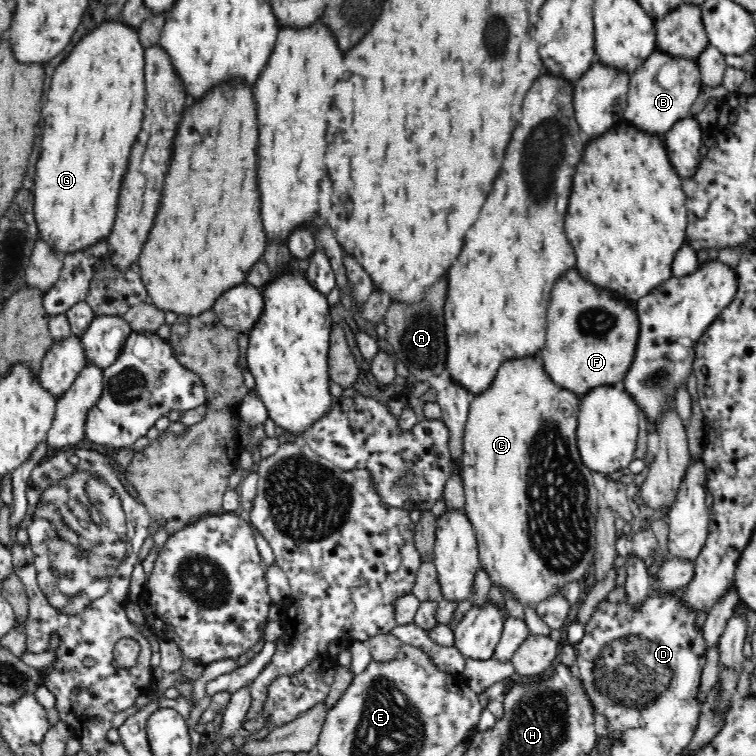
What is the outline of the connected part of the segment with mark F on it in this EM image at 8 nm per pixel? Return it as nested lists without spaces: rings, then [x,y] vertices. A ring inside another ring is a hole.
[[[570,272],[570,276],[560,276],[562,284],[554,288],[554,296],[550,298],[548,318],[546,318],[546,348],[538,352],[544,362],[544,371],[548,372],[551,382],[556,382],[561,390],[572,392],[581,398],[598,387],[614,386],[622,383],[626,372],[634,360],[639,336],[639,319],[635,313],[634,303],[618,300],[606,292],[598,292],[594,284],[586,284],[578,272]]]

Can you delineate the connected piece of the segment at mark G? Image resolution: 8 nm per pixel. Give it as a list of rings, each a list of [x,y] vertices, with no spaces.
[[[120,17],[118,20],[112,20],[110,24],[102,24],[102,28],[94,28],[94,32],[88,32],[76,46],[74,50],[66,56],[66,60],[54,70],[50,90],[46,92],[46,102],[42,106],[42,154],[39,154],[40,160],[36,163],[36,175],[34,178],[34,208],[35,223],[38,226],[40,236],[44,243],[60,254],[74,254],[78,250],[86,250],[88,246],[96,244],[98,240],[104,240],[113,232],[114,224],[117,222],[117,212],[120,206],[122,183],[125,182],[125,174],[129,168],[130,151],[133,150],[133,144],[141,131],[143,112],[145,109],[145,48],[140,42],[136,27],[122,23]]]

